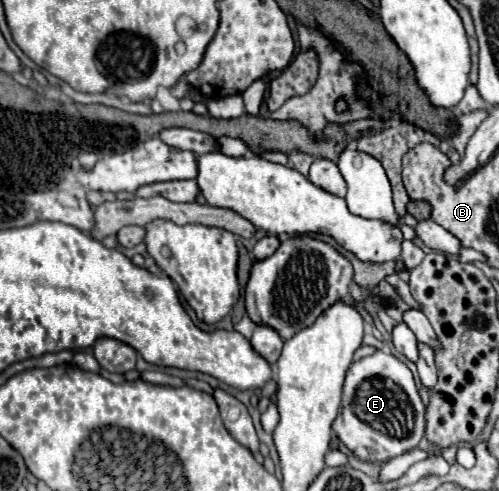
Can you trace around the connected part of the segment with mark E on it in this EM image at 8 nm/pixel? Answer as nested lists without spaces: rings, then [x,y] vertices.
[[[378,350],[376,354],[354,362],[346,372],[342,408],[332,428],[340,442],[358,458],[382,462],[416,448],[424,434],[426,406],[414,386],[412,372],[396,356]]]

